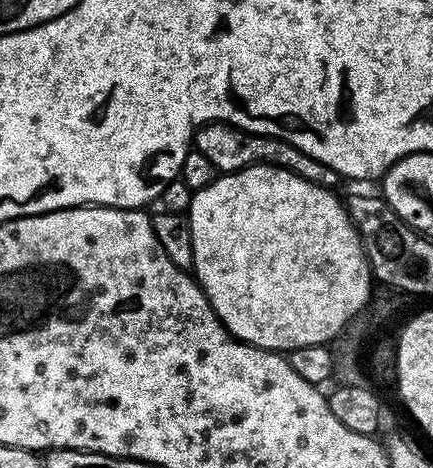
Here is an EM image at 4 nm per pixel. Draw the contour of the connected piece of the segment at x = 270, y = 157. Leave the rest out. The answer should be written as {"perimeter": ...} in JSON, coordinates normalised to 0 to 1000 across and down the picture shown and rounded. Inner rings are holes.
{"perimeter":[[[490,259],[485,267],[462,269],[450,295],[450,314],[469,331],[478,331],[478,340],[487,340],[487,348],[497,348],[497,357],[510,370],[540,370],[575,353],[642,353],[644,359],[667,361],[681,374],[730,395],[778,400],[778,393],[790,393],[792,387],[792,380],[764,357],[718,340],[718,331],[691,323],[691,314],[642,293],[573,284],[566,276],[524,267],[515,259]]]}

